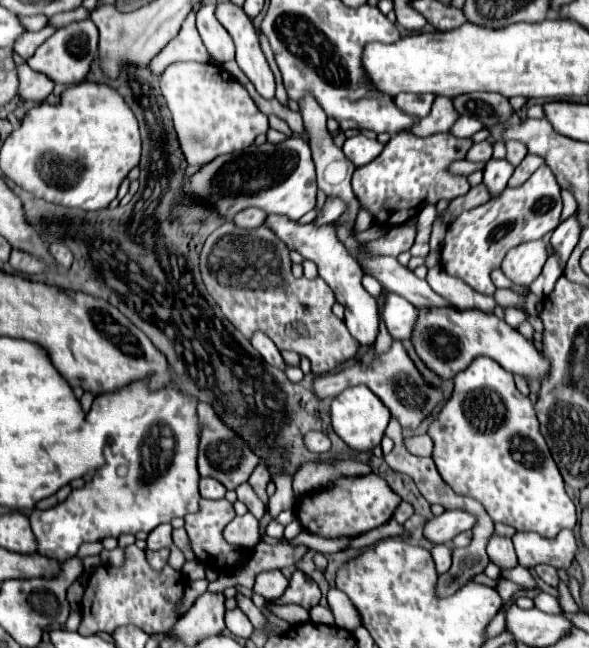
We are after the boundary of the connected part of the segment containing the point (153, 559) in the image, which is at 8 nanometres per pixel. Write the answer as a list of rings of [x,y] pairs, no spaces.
[[[166,548],[160,550],[160,552],[148,552],[148,550],[146,550],[146,556],[148,556],[148,562],[154,566],[154,570],[158,570],[158,568],[164,566],[164,562],[166,562],[166,558],[168,558],[168,550],[166,550]]]

